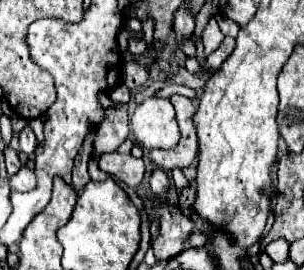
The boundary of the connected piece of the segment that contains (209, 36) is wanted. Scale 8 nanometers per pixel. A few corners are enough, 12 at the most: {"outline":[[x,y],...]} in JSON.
{"outline":[[215,19],[203,31],[205,55],[213,53],[225,39]]}

